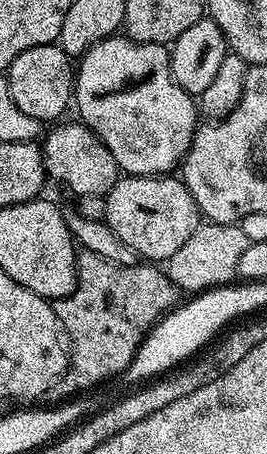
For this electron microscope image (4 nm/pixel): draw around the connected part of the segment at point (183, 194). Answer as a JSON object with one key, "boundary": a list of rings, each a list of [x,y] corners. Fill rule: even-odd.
{"boundary":[[[123,176],[105,197],[107,226],[113,228],[119,239],[133,248],[140,259],[150,260],[155,264],[173,256],[173,252],[177,252],[177,248],[181,248],[181,244],[185,244],[185,240],[189,240],[189,236],[193,236],[193,232],[201,225],[199,206],[188,192],[186,184],[175,176]]]}

